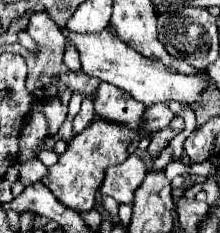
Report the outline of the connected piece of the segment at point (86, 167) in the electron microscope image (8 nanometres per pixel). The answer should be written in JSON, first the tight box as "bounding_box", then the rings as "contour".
{"bounding_box":[40,120,140,212],"contour":[[[94,120],[82,134],[74,136],[66,152],[58,158],[54,166],[48,168],[48,174],[40,180],[64,206],[76,212],[88,212],[94,206],[96,192],[104,180],[108,166],[122,164],[128,158],[130,138],[138,136],[140,130],[126,130],[124,126],[114,126],[112,122]]]}

